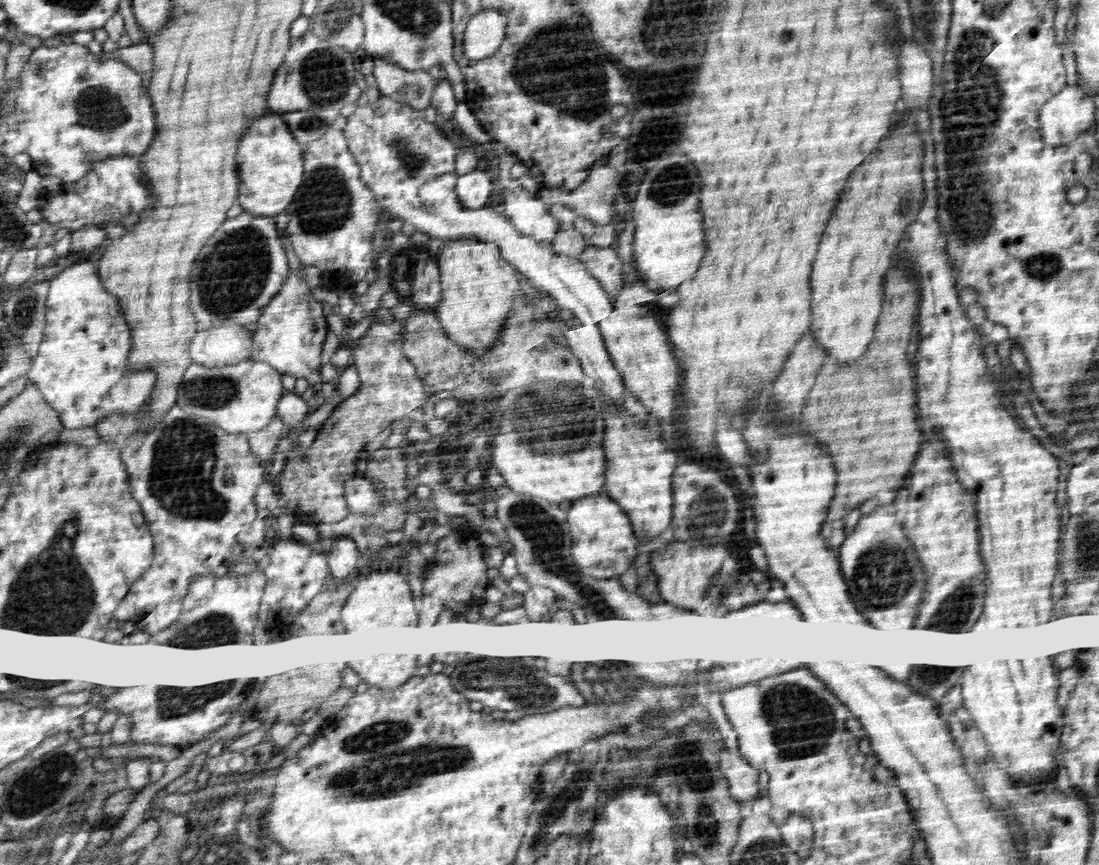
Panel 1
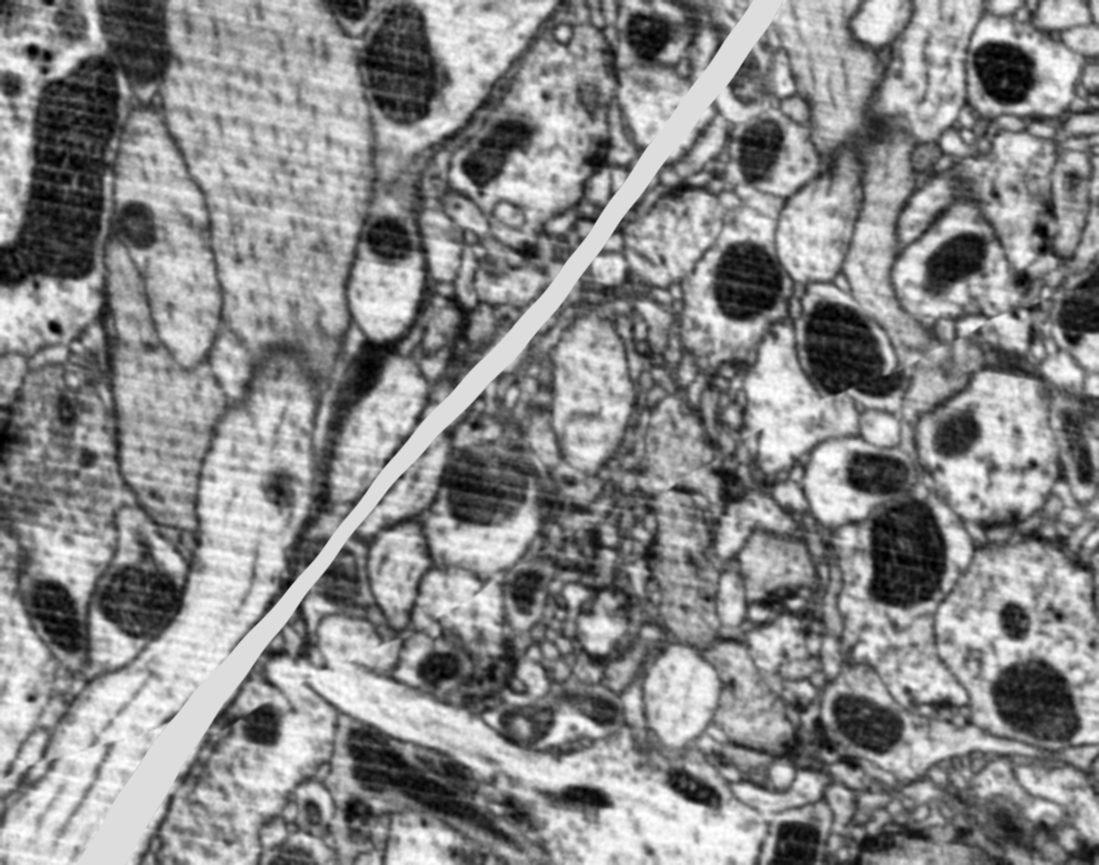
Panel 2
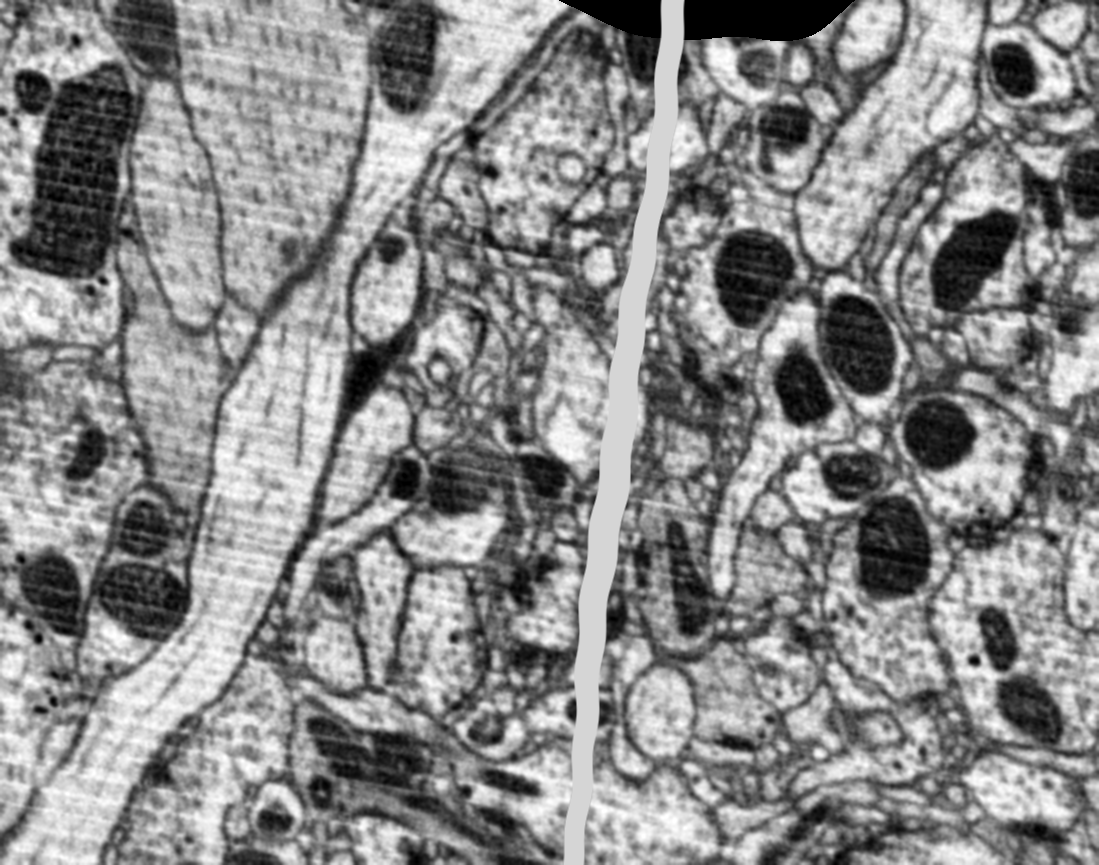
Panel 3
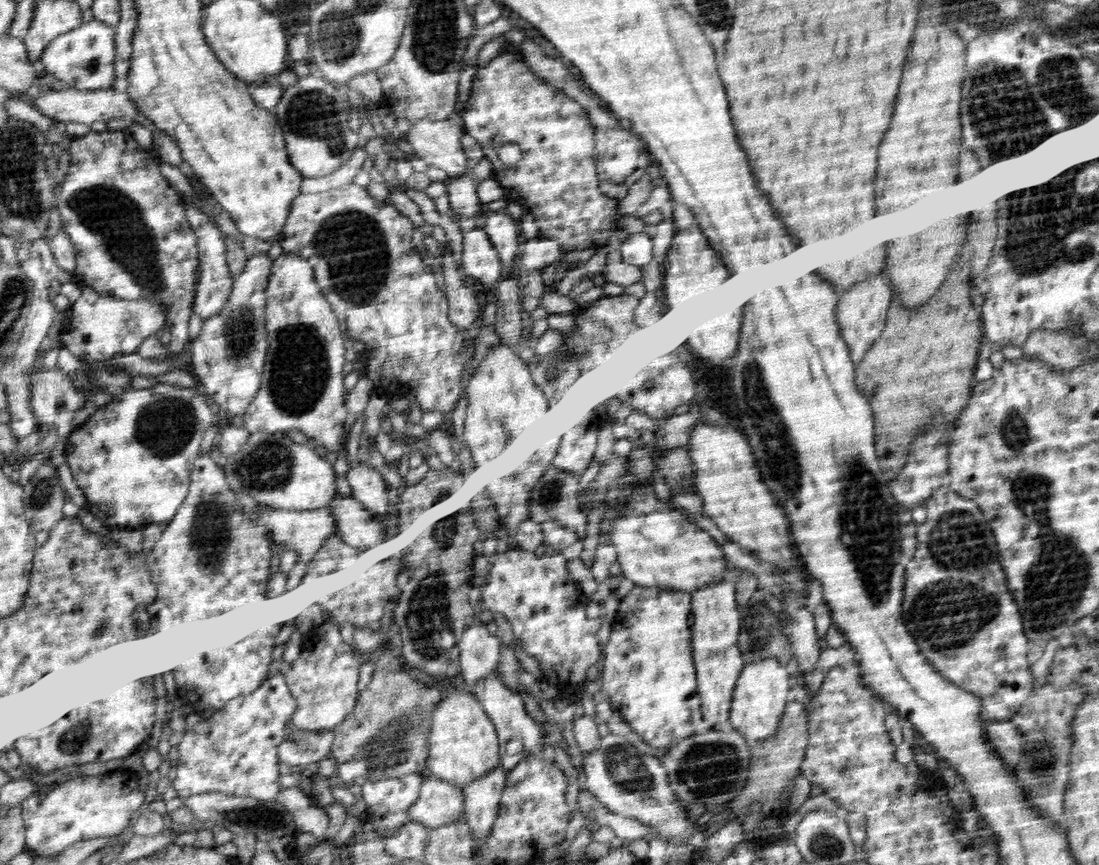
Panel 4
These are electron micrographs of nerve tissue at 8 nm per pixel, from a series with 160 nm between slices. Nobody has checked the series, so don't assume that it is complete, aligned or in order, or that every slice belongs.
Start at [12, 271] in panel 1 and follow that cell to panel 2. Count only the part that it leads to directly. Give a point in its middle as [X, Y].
[1062, 369]

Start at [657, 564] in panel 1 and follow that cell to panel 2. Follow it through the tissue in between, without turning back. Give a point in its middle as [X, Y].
[351, 648]

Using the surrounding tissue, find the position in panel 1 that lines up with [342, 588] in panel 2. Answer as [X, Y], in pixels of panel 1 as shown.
[699, 536]

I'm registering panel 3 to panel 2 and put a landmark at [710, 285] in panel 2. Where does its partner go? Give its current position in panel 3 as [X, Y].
[725, 276]

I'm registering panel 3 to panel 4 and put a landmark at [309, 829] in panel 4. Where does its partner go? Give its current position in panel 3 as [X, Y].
[804, 815]

